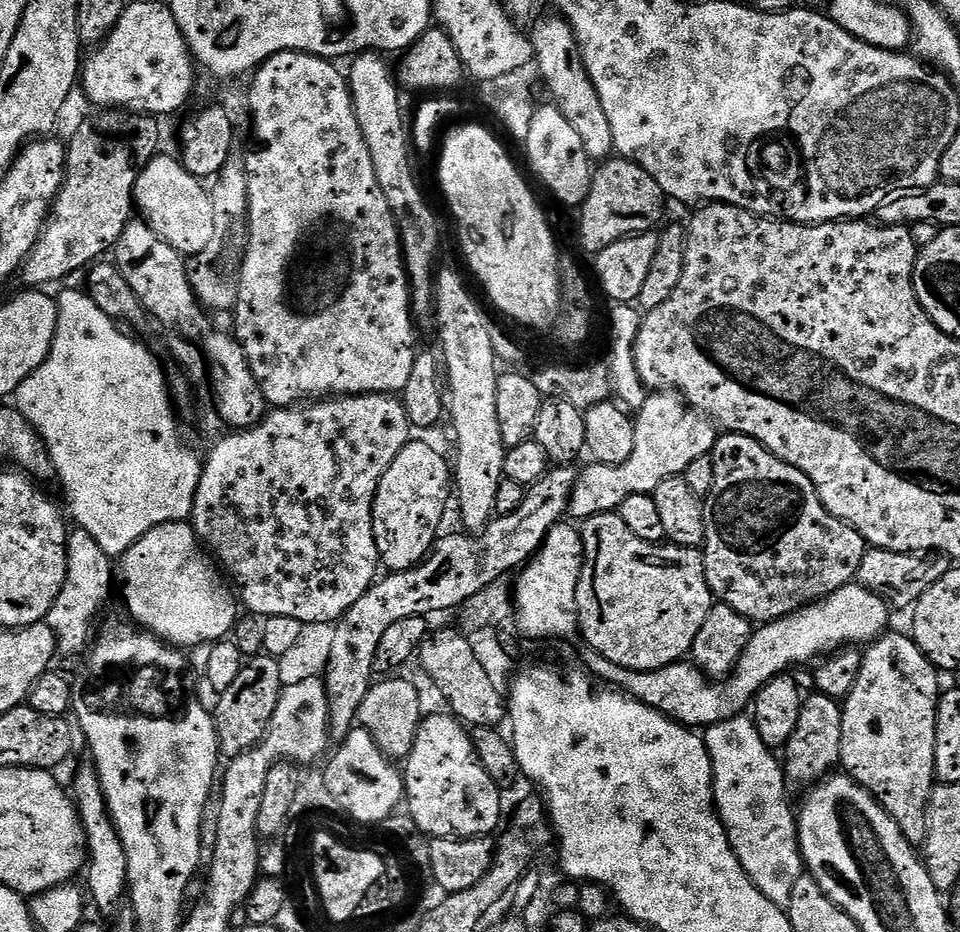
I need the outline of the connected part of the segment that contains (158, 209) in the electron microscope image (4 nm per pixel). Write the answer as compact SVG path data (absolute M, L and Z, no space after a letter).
M164 155L153 156L151 162L138 174L134 193L135 207L150 230L174 251L184 258L199 256L206 253L208 247L213 247L216 240L210 191L200 185L203 184L201 177L185 170L175 155Z

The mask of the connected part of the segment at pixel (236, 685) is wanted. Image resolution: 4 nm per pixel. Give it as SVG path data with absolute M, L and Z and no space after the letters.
M267 654L251 657L242 666L242 674L234 678L234 683L226 691L219 693L214 719L221 757L241 756L264 739L280 697L280 664L277 657Z

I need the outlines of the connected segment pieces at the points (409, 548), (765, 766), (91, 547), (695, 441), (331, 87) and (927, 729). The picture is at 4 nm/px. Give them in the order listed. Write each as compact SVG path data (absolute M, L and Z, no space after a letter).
M409 439L408 444L390 462L390 470L382 474L382 482L376 491L372 507L372 525L374 526L374 542L378 546L380 563L388 572L401 572L419 564L432 550L441 535L440 523L444 520L444 511L448 508L448 492L450 496L450 464L436 448L431 448L424 440Z
M748 714L707 725L703 737L712 763L712 793L716 796L716 811L720 814L730 846L754 886L758 886L758 890L762 890L762 894L766 894L774 906L787 909L790 894L794 894L794 882L798 882L805 867L804 857L800 854L798 816L794 808L788 805L789 793L786 791L781 761L776 761L777 753L766 742L762 742L762 734L758 734L755 719Z
M75 527L69 533L67 540L66 580L54 605L48 611L46 621L56 634L57 651L62 656L72 656L84 646L87 647L92 618L103 604L103 597L109 592L110 586L112 587L113 580L112 558L102 550L90 534L87 534L86 530Z
M676 390L653 391L645 405L635 413L634 423L636 425L634 454L630 454L630 458L626 458L626 462L621 464L589 463L589 468L577 475L572 494L568 497L567 515L569 517L577 516L577 521L583 522L603 512L616 512L622 506L622 502L626 502L626 498L634 494L655 493L656 487L664 480L669 480L672 476L683 476L686 466L690 466L694 458L709 455L718 439L717 425L704 413L690 407L687 400Z
M279 52L265 60L259 68L255 69L251 77L252 85L248 88L248 150L243 153L245 160L246 190L248 191L248 228L249 245L246 246L245 258L240 270L240 289L238 290L237 304L234 309L236 316L236 329L234 335L239 340L245 350L246 361L249 362L250 370L257 379L258 386L265 396L267 403L273 409L291 408L301 402L319 402L325 398L335 398L337 396L368 396L372 392L381 394L403 393L406 382L410 378L410 370L414 370L414 362L418 355L416 348L416 328L412 315L412 292L408 288L408 272L404 268L404 252L400 248L400 231L396 225L394 214L390 210L390 202L386 202L386 194L382 194L382 186L378 186L378 178L374 170L374 162L370 158L370 150L362 138L362 130L358 126L358 118L352 109L352 90L348 87L348 82L343 71L339 72L335 68L331 59L322 56L311 56L309 52Z
M893 630L869 643L863 649L862 655L864 661L862 670L858 674L858 682L854 682L854 690L850 690L850 694L842 700L844 713L842 714L842 746L840 747L839 767L850 779L862 785L884 807L890 814L890 818L894 818L894 822L898 822L898 830L902 830L902 834L913 846L920 846L928 837L928 806L932 799L932 790L936 780L936 705L940 703L942 695L940 680L936 677L939 676L938 670L924 657L922 650L911 635L904 633L903 636L902 633L893 632Z

